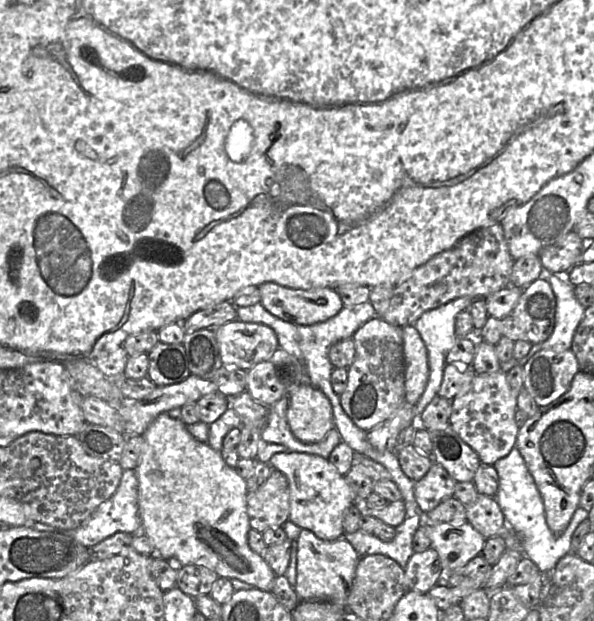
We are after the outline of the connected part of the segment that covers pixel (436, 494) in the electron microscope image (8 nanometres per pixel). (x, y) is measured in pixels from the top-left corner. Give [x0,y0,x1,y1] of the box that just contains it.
[414,461,457,514]

